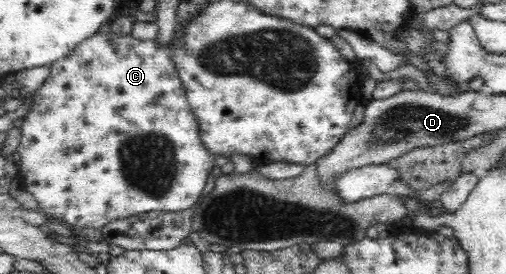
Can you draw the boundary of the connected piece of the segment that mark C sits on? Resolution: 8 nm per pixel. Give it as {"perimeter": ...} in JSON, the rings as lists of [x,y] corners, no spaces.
{"perimeter":[[[95,33],[78,44],[66,57],[54,62],[50,69],[46,84],[43,84],[43,88],[35,96],[37,102],[32,104],[32,109],[24,118],[21,127],[22,138],[16,150],[20,154],[20,169],[17,176],[24,182],[27,192],[39,203],[42,212],[79,229],[103,229],[103,226],[112,220],[129,218],[141,213],[153,214],[155,211],[177,212],[187,210],[197,203],[199,196],[202,196],[205,180],[213,168],[215,158],[211,157],[211,153],[199,139],[199,125],[187,106],[185,88],[179,81],[175,65],[171,63],[168,47],[160,46],[154,40],[139,41],[130,34],[115,36],[111,33]]]}

